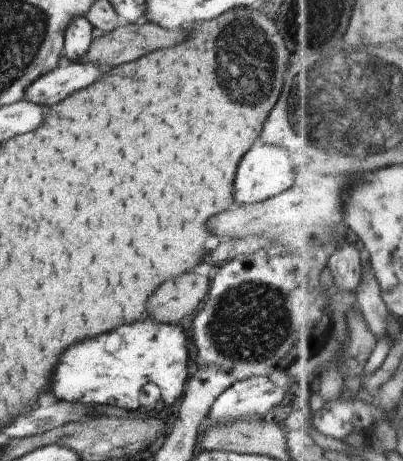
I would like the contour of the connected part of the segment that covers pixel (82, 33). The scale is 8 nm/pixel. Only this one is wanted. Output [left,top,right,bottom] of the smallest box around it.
[64,16,97,63]

